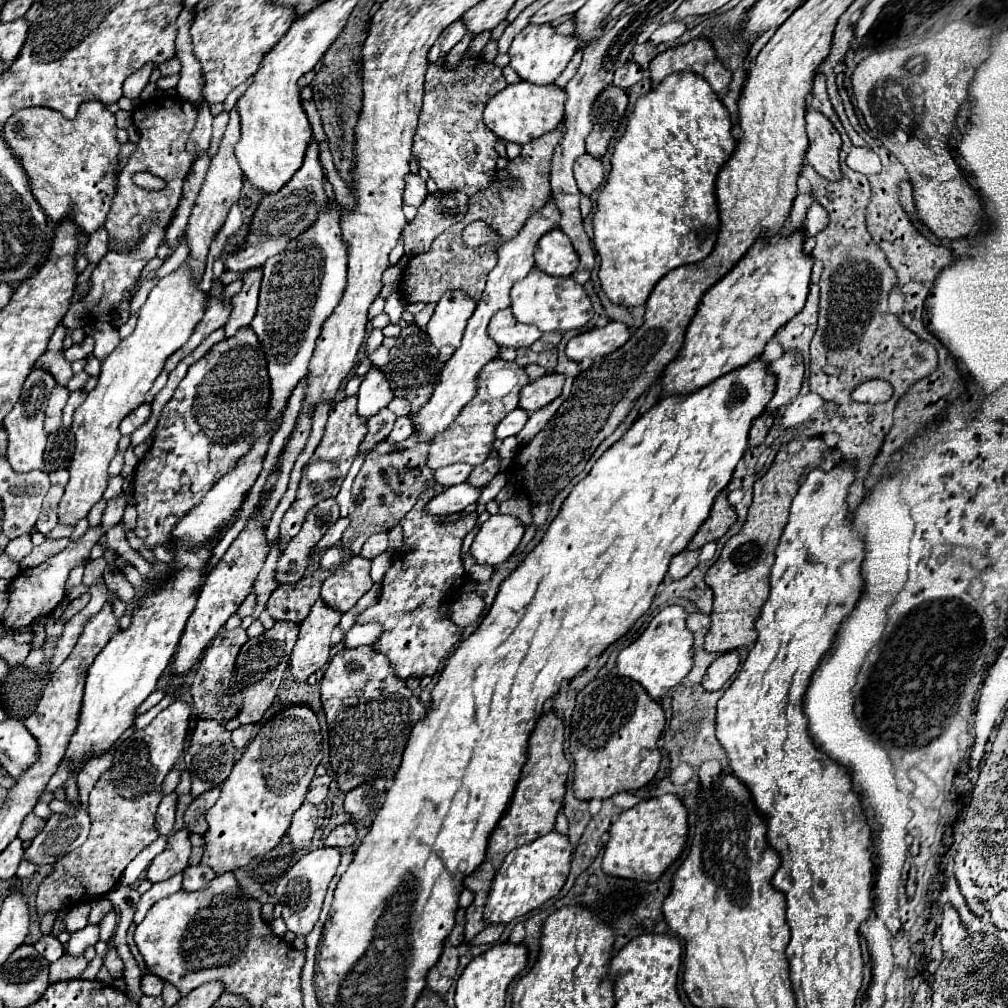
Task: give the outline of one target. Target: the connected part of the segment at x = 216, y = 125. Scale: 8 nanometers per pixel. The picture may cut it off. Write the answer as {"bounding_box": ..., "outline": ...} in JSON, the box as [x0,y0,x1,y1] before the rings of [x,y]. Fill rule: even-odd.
{"bounding_box":[209,112,229,156],"outline":[[[227,112],[215,116],[215,120],[213,120],[213,142],[211,142],[211,148],[209,148],[209,156],[215,154],[221,138],[223,138],[223,132],[227,128],[227,122],[229,122],[229,114]]]}

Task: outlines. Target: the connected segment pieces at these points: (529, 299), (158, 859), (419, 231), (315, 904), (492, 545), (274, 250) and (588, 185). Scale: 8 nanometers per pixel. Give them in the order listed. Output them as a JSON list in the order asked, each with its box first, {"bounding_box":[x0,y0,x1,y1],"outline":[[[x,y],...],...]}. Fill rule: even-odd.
[{"bounding_box":[511,268,591,332],"outline":[[[533,268],[527,278],[519,280],[511,290],[513,316],[523,324],[535,324],[541,332],[567,332],[583,328],[591,318],[591,300],[581,284],[572,276],[547,276],[539,268]]]},{"bounding_box":[147,828,191,882],"outline":[[[183,828],[175,834],[169,836],[167,848],[155,856],[151,866],[147,868],[147,880],[149,882],[161,882],[169,880],[173,874],[179,874],[187,868],[187,860],[191,854],[191,842],[189,842],[189,832]]]},{"bounding_box":[403,192,467,256],"outline":[[[461,192],[431,194],[419,206],[415,220],[403,228],[405,254],[417,256],[431,248],[433,240],[449,226],[463,220],[467,210],[467,196]]]},{"bounding_box":[277,848,341,934],"outline":[[[319,848],[303,856],[297,864],[289,868],[289,872],[279,880],[277,886],[277,898],[283,906],[283,920],[287,924],[287,930],[299,934],[309,934],[319,920],[323,898],[327,894],[327,886],[331,878],[335,876],[335,870],[341,862],[341,850],[337,848]]]},{"bounding_box":[471,514,525,566],"outline":[[[507,514],[491,516],[475,536],[471,554],[479,564],[497,566],[515,552],[523,534],[525,526],[519,518]]]},{"bounding_box":[225,142,327,272],"outline":[[[311,142],[305,154],[305,162],[301,166],[301,170],[275,194],[267,194],[255,214],[253,220],[249,224],[249,234],[245,238],[245,242],[231,254],[227,254],[225,260],[225,270],[229,272],[247,272],[251,268],[263,266],[267,258],[279,254],[281,250],[285,250],[285,246],[297,238],[303,230],[307,230],[315,220],[317,214],[321,210],[321,206],[327,204],[327,196],[323,190],[323,166],[319,162],[319,144]]]},{"bounding_box":[575,154,605,196],"outline":[[[583,154],[575,162],[575,180],[577,180],[579,190],[585,196],[591,196],[603,184],[603,178],[605,178],[605,170],[599,158]]]}]

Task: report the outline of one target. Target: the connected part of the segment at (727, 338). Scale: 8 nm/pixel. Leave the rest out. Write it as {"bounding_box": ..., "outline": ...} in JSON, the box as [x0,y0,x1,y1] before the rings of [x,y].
{"bounding_box":[659,232,813,398],"outline":[[[795,232],[789,238],[757,240],[747,256],[701,298],[683,348],[663,372],[659,398],[697,392],[697,388],[761,356],[773,334],[803,310],[809,294],[811,266],[813,258],[803,252],[803,232]]]}

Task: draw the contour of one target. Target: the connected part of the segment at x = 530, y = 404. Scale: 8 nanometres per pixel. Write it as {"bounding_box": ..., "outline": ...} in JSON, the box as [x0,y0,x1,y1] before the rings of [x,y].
{"bounding_box":[519,374,565,412],"outline":[[[547,374],[541,380],[529,382],[521,390],[519,408],[527,410],[527,412],[535,412],[535,410],[543,408],[545,404],[553,402],[561,394],[563,384],[565,384],[565,376],[563,374]]]}

